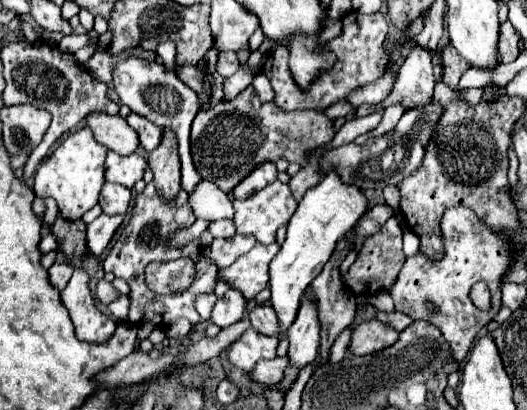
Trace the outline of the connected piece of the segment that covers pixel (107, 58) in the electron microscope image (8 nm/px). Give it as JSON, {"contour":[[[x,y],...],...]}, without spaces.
{"contour":[[[96,50],[94,56],[84,62],[84,68],[90,72],[90,76],[94,76],[94,80],[112,84],[112,68],[116,62],[120,62],[124,58],[126,58],[126,54],[110,56],[106,50]]]}

